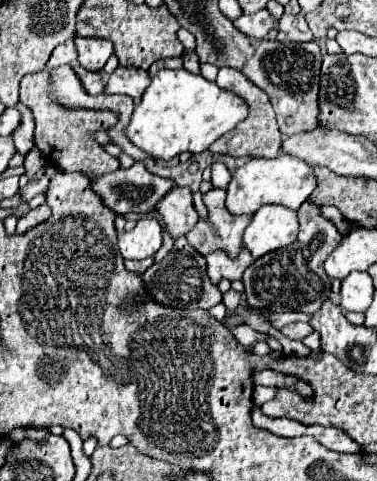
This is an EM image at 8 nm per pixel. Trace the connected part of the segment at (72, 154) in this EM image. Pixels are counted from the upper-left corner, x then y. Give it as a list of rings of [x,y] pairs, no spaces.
[[[37,71],[29,73],[21,79],[19,87],[19,101],[31,109],[35,117],[35,145],[41,149],[47,161],[63,167],[65,173],[71,171],[83,171],[89,175],[105,175],[119,169],[119,161],[105,153],[105,149],[93,139],[93,133],[97,129],[109,129],[117,123],[117,117],[111,111],[89,111],[89,109],[65,109],[61,105],[55,105],[49,99],[47,93],[49,87],[49,73]]]

